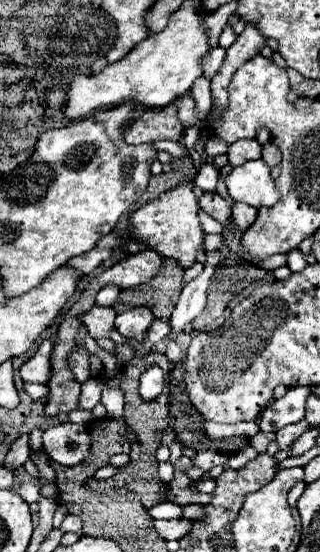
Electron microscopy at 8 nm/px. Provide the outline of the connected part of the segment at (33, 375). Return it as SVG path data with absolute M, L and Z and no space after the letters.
M45 339L39 349L35 351L35 355L31 359L27 359L21 367L19 367L19 373L21 373L21 379L23 381L31 381L31 383L47 383L47 377L49 377L49 357L51 357L51 349L53 349L53 343L49 339Z

